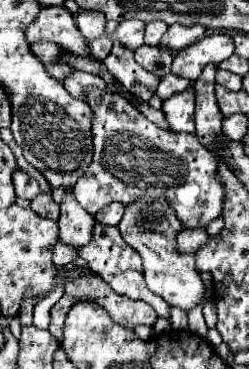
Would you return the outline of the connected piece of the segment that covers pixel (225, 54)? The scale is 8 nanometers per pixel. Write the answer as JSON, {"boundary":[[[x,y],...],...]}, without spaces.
{"boundary":[[[213,32],[193,46],[179,50],[173,58],[171,74],[195,82],[207,64],[221,64],[233,54],[233,38],[227,32]]]}

